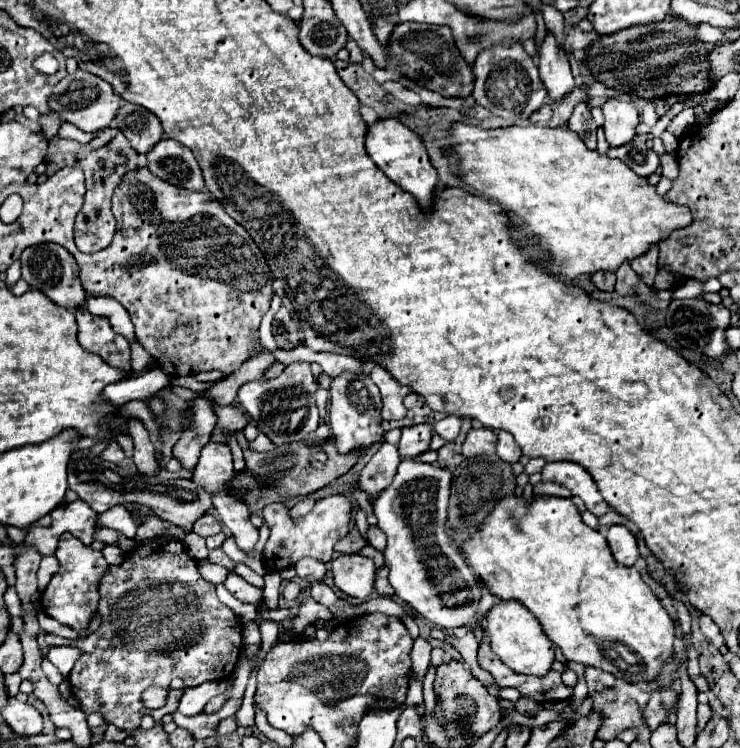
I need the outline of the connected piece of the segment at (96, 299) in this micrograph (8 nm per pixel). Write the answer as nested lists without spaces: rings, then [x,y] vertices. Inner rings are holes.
[[[86,292],[86,308],[94,316],[106,316],[116,334],[122,334],[128,340],[134,340],[134,326],[130,322],[128,312],[120,302],[108,296],[94,296]]]

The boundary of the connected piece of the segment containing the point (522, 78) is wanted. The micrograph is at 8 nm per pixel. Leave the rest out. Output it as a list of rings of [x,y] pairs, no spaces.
[[[514,42],[512,46],[496,44],[492,48],[486,48],[478,54],[474,62],[474,100],[476,104],[488,108],[494,116],[500,118],[514,118],[524,116],[528,118],[532,112],[536,112],[544,104],[544,84],[538,76],[538,68],[534,60],[526,54],[520,42]]]

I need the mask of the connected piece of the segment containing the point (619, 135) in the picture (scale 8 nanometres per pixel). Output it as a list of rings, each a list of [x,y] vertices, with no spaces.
[[[612,98],[606,104],[602,104],[602,112],[604,112],[604,134],[608,144],[612,148],[628,144],[634,138],[636,126],[640,122],[636,108],[630,102]]]

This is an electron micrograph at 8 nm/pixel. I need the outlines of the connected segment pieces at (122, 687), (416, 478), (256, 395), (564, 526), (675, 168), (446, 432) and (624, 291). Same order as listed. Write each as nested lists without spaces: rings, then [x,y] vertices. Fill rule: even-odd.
[[[160,536],[160,538],[156,538],[156,540],[148,542],[148,544],[138,546],[132,554],[126,556],[126,560],[124,560],[122,566],[112,566],[112,568],[106,572],[106,576],[104,576],[102,582],[100,582],[100,596],[102,596],[102,598],[100,598],[100,606],[98,606],[98,616],[102,618],[102,624],[100,624],[100,628],[98,628],[96,632],[92,632],[92,634],[86,636],[86,638],[78,638],[78,640],[66,640],[66,638],[58,638],[58,636],[52,636],[52,634],[46,634],[46,642],[52,644],[52,646],[80,646],[82,656],[78,658],[76,666],[72,668],[68,680],[70,680],[70,684],[72,684],[72,694],[82,702],[82,710],[84,710],[84,712],[98,712],[98,714],[102,714],[102,718],[104,718],[108,724],[114,724],[114,726],[118,726],[120,730],[138,730],[138,728],[140,728],[140,718],[142,718],[144,714],[150,714],[156,722],[160,722],[160,718],[162,718],[164,714],[176,712],[178,702],[180,702],[180,696],[182,696],[182,692],[184,692],[184,690],[172,690],[170,700],[168,700],[168,704],[164,706],[164,710],[144,710],[142,700],[140,700],[140,694],[142,694],[148,686],[152,686],[152,684],[170,686],[170,682],[172,682],[174,678],[182,678],[184,688],[196,688],[196,686],[200,686],[202,682],[208,682],[208,680],[222,680],[222,678],[226,680],[226,678],[234,672],[236,662],[238,662],[238,656],[240,656],[240,650],[242,650],[242,626],[240,626],[240,620],[238,620],[238,616],[236,616],[228,606],[224,606],[224,604],[218,600],[218,596],[216,596],[216,586],[210,584],[210,582],[206,582],[206,580],[200,576],[196,560],[188,556],[188,552],[186,552],[186,548],[184,548],[182,542],[172,542],[170,538]],[[122,606],[172,606],[172,608],[168,610],[168,616],[166,616],[164,612],[162,612],[160,616],[158,616],[158,612],[156,612],[156,616],[154,616],[154,612],[150,612],[150,616],[138,616],[136,626],[134,626],[134,624],[130,626],[130,618],[126,618],[126,610],[130,610],[130,608],[122,608]]]
[[[402,462],[398,466],[398,474],[388,490],[384,490],[376,502],[374,502],[374,514],[378,518],[378,528],[388,536],[388,546],[384,550],[386,564],[390,566],[390,584],[396,590],[396,596],[402,598],[408,606],[412,606],[420,616],[424,616],[428,622],[442,626],[446,630],[466,626],[468,630],[484,628],[484,618],[476,618],[478,606],[476,602],[466,602],[460,606],[446,606],[442,602],[440,590],[434,586],[432,572],[428,570],[426,562],[420,556],[418,544],[416,544],[416,528],[422,528],[426,534],[434,534],[432,544],[440,548],[442,556],[446,556],[454,570],[460,572],[460,578],[472,578],[474,572],[466,564],[460,550],[456,550],[456,544],[452,544],[452,538],[446,532],[446,510],[448,510],[448,496],[450,496],[450,482],[452,472],[442,466],[424,464],[424,462]]]
[[[294,362],[286,366],[282,376],[276,380],[254,380],[240,388],[238,402],[244,406],[244,410],[250,414],[254,422],[258,422],[260,432],[264,432],[276,446],[286,446],[298,440],[304,440],[310,432],[314,432],[320,424],[320,414],[316,406],[316,390],[318,380],[310,372],[308,362]]]
[[[516,494],[504,496],[478,526],[476,534],[462,544],[462,552],[488,590],[500,600],[520,600],[568,660],[606,670],[636,684],[654,682],[664,662],[674,654],[674,622],[668,612],[642,582],[634,566],[620,566],[612,558],[606,538],[582,522],[570,498],[538,496],[528,502]]]
[[[665,153],[659,156],[661,175],[674,180],[679,173],[679,166],[677,158],[673,153]]]
[[[446,416],[446,418],[442,418],[440,422],[434,424],[434,430],[436,430],[436,434],[440,434],[444,440],[450,442],[458,436],[460,424],[462,424],[462,420],[458,416]]]
[[[626,262],[620,272],[616,272],[616,292],[620,296],[630,296],[630,294],[636,294],[638,292],[638,274],[630,268],[630,264]]]

